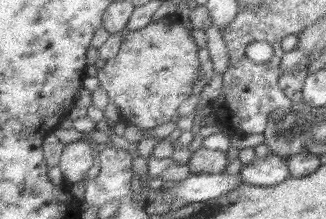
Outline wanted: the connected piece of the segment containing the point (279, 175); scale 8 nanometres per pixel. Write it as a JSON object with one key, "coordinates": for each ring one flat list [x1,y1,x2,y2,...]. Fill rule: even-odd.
{"coordinates":[[271,153,264,157,256,157,240,170,243,183,262,187,275,187,281,184,290,174,288,159]]}

